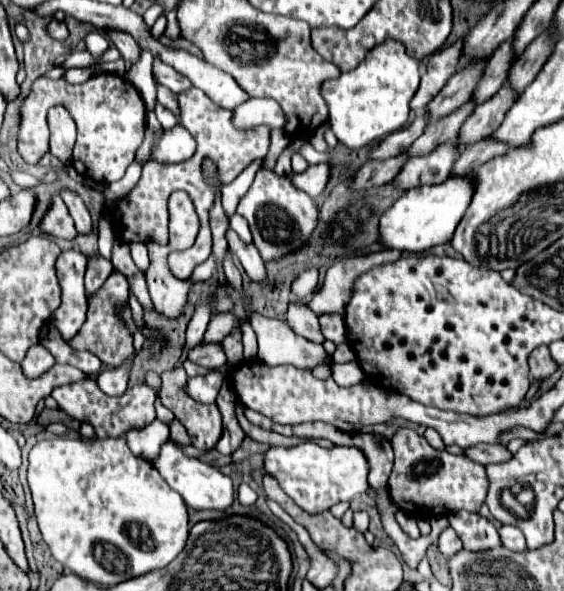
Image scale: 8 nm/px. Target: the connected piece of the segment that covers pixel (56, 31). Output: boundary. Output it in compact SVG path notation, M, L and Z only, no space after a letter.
M53 19L53 21L47 25L47 33L49 33L53 39L57 39L57 41L63 41L63 39L69 37L67 25L65 25L63 21L57 21L57 19Z

